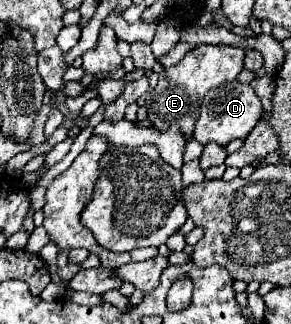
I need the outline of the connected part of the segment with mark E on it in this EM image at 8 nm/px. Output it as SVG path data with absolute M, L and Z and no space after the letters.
M225 44L197 46L195 50L187 52L179 64L167 68L159 76L157 88L151 92L151 96L147 96L145 108L147 108L147 118L151 120L153 128L157 128L161 132L175 128L189 140L193 136L195 120L201 110L203 98L207 96L209 90L219 88L221 84L233 82L237 78L237 74L243 70L243 56L245 56L243 48L225 46Z

